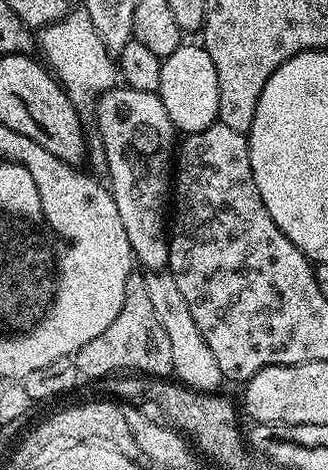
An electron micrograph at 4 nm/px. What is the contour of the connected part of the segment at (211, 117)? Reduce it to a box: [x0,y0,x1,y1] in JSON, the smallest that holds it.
[156,42,220,135]

